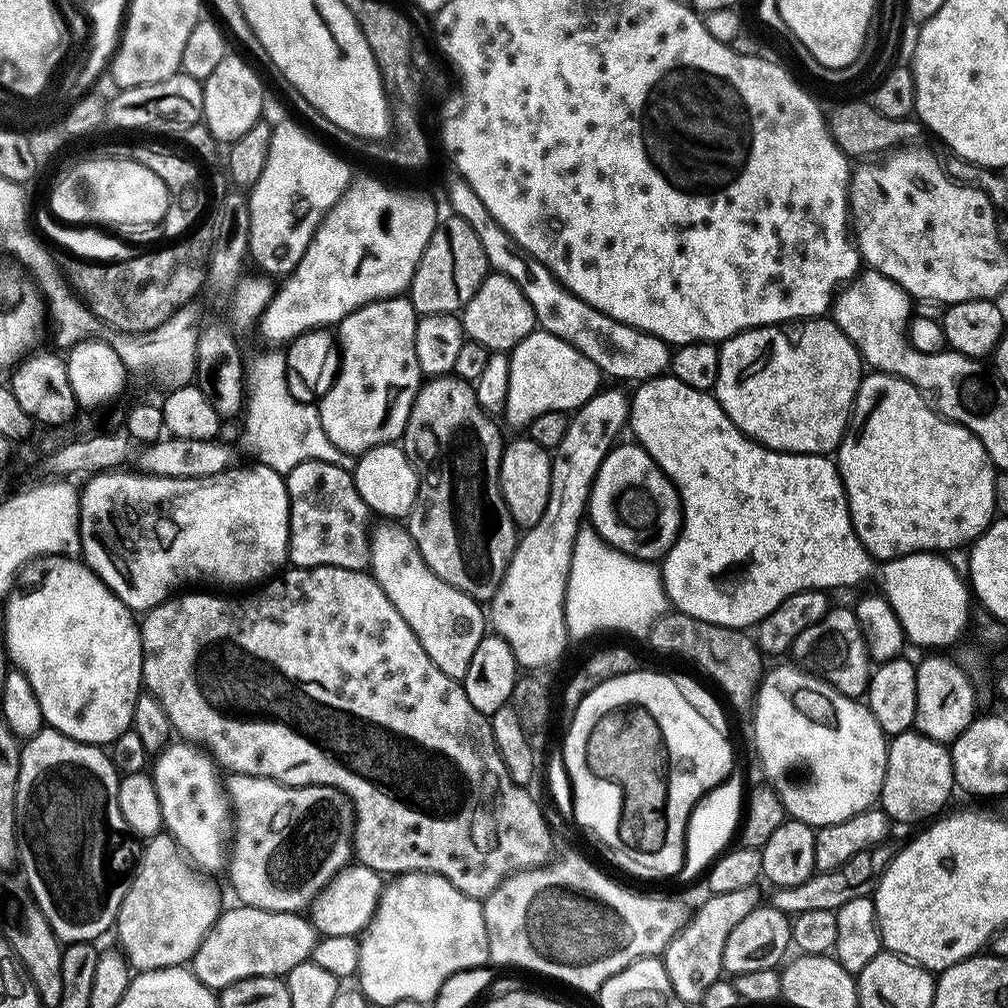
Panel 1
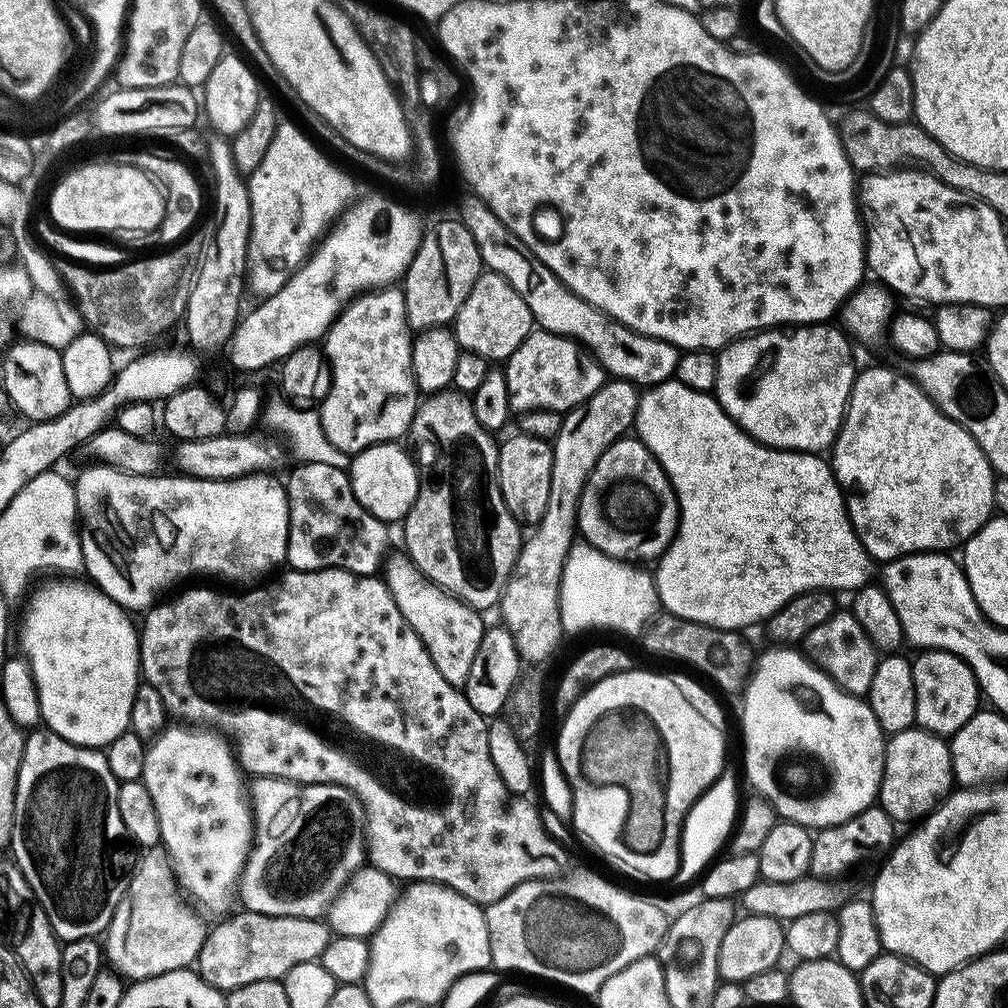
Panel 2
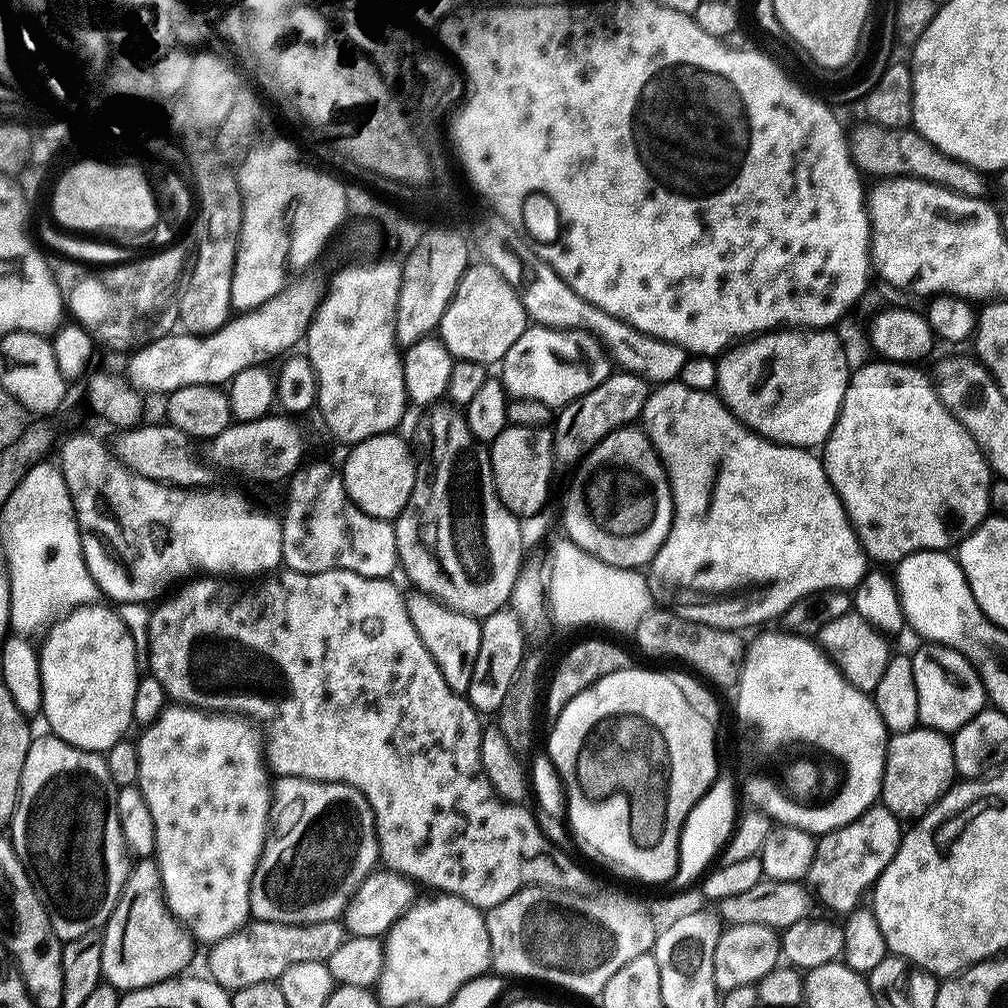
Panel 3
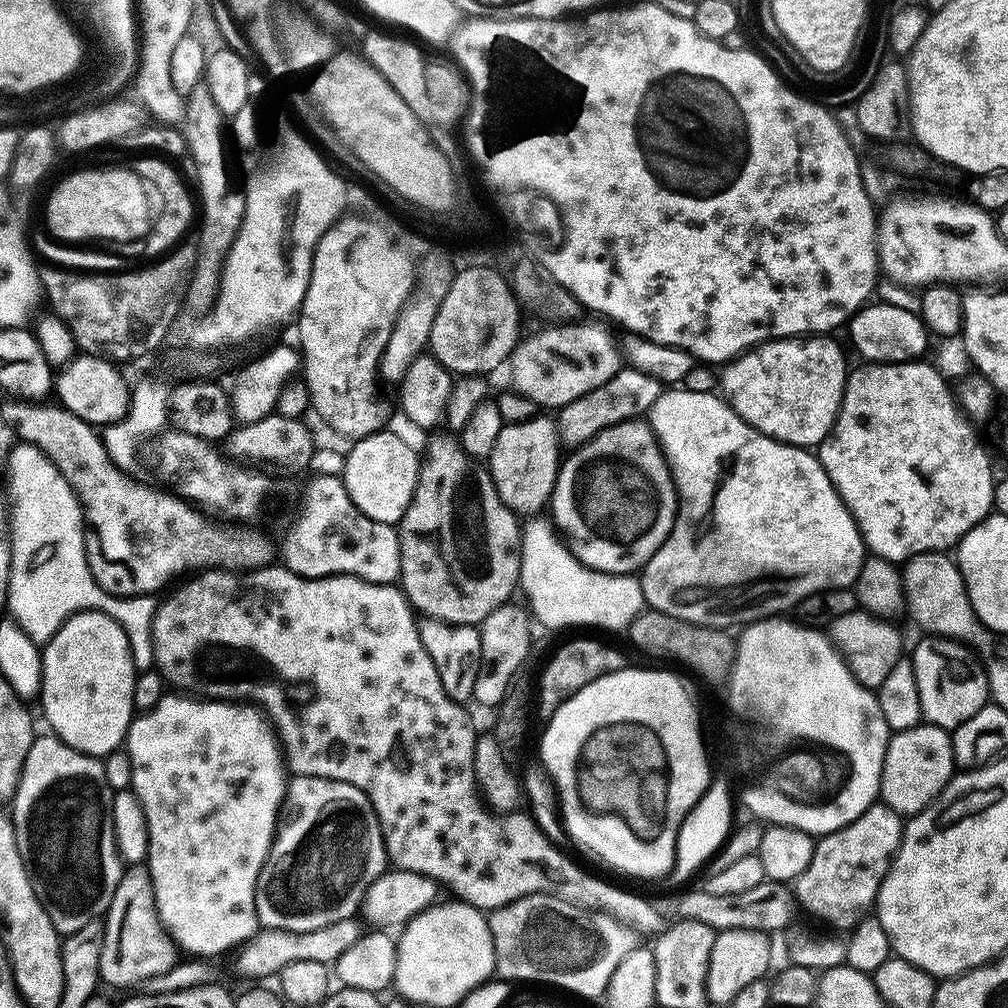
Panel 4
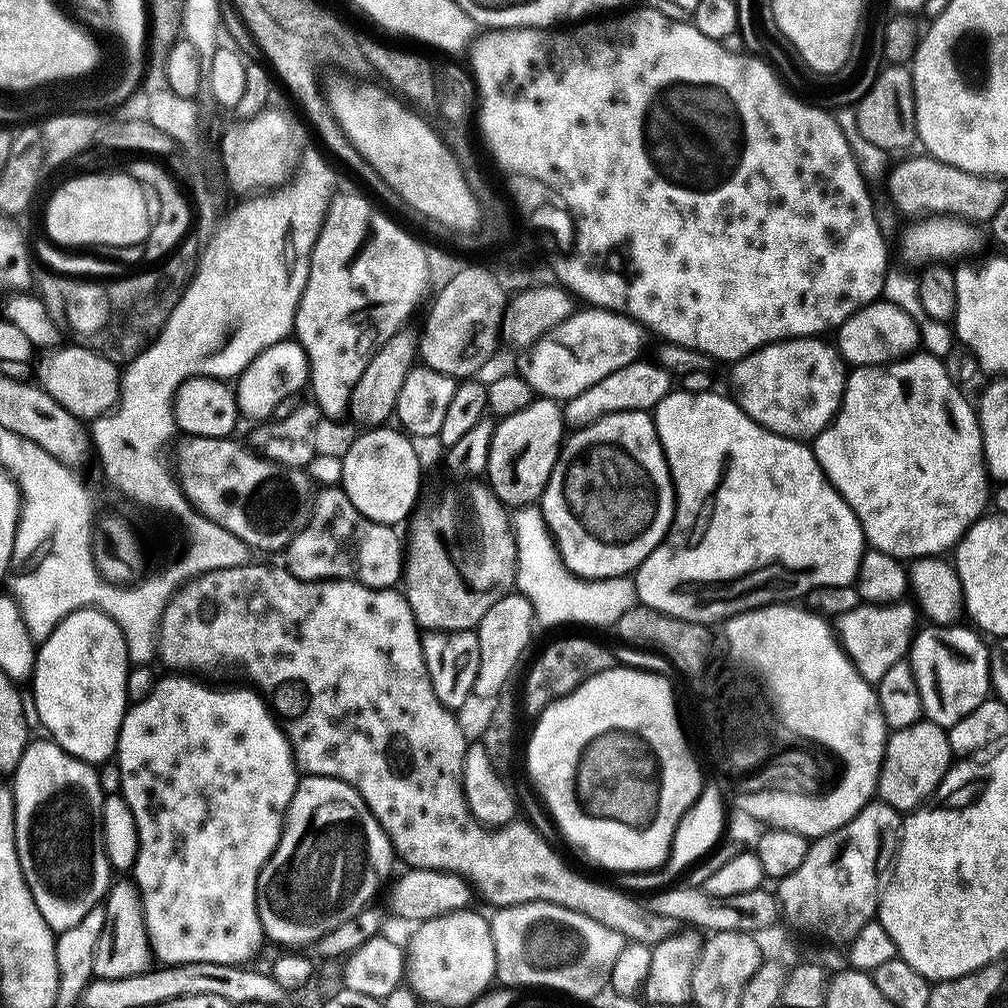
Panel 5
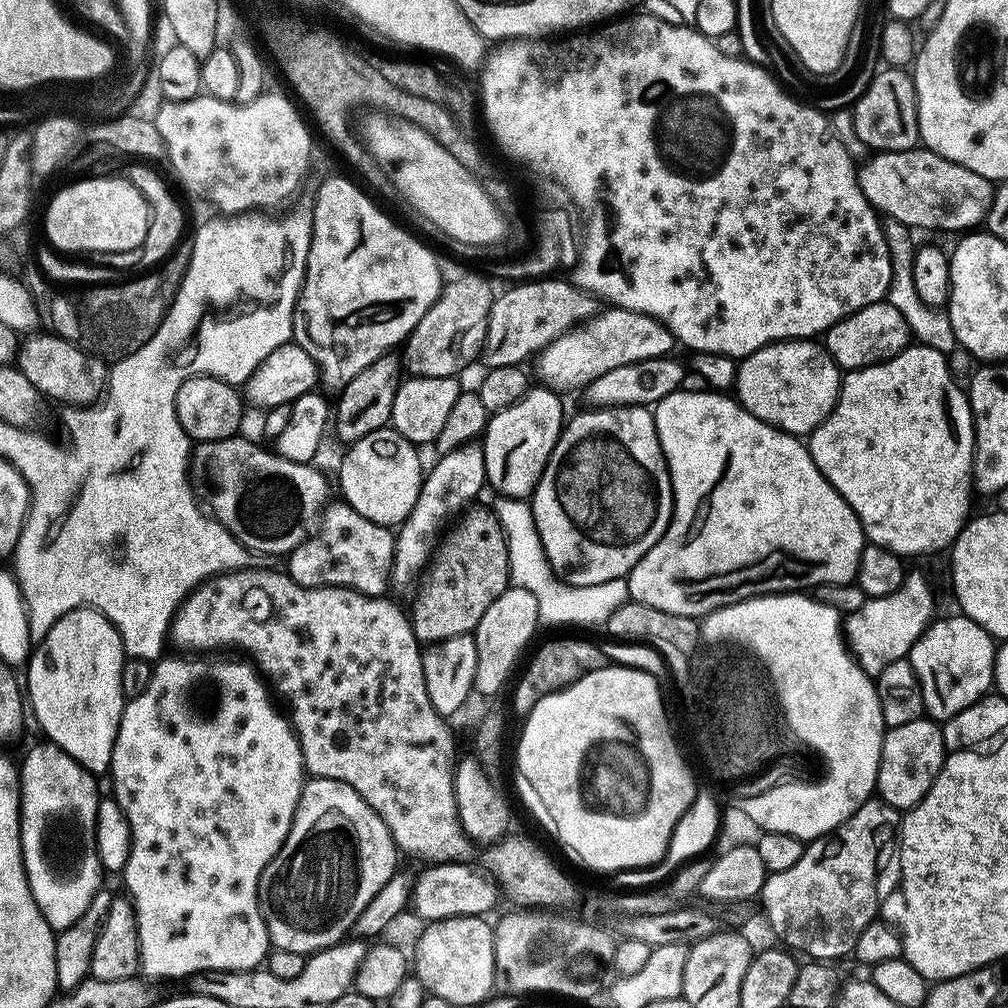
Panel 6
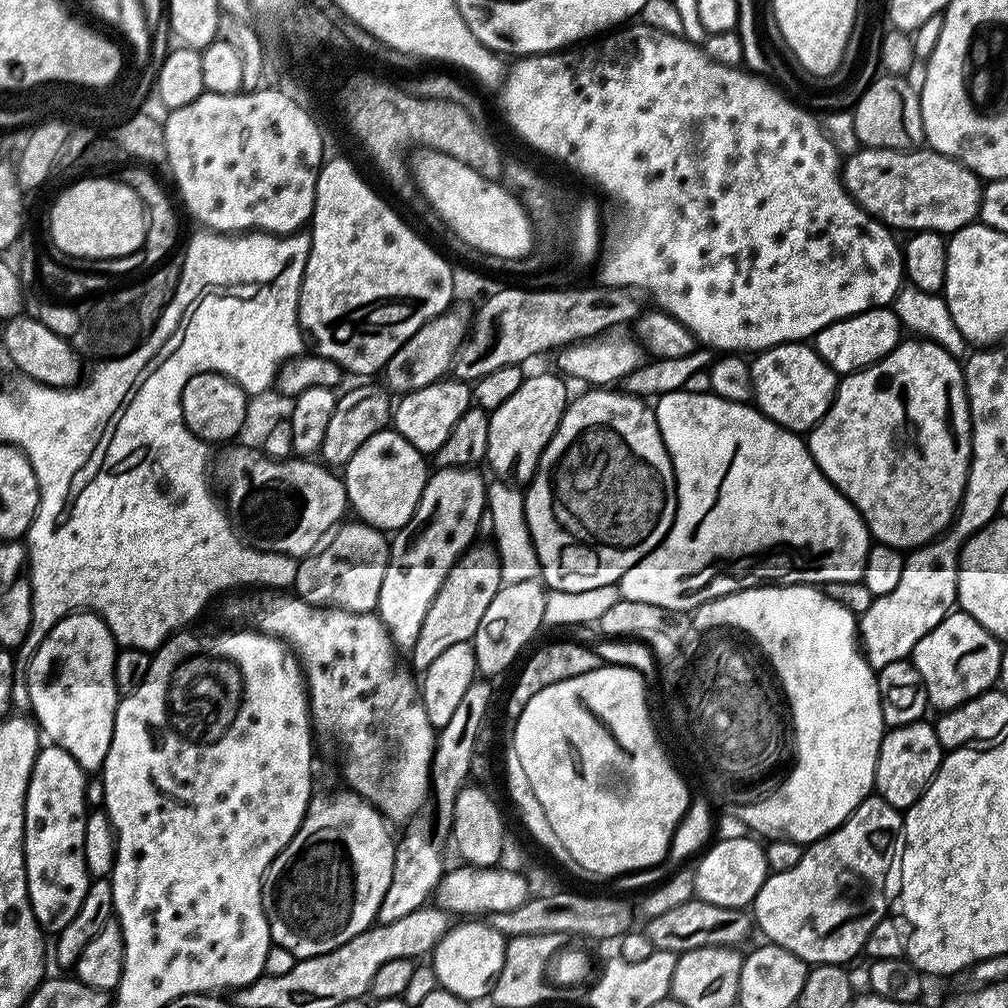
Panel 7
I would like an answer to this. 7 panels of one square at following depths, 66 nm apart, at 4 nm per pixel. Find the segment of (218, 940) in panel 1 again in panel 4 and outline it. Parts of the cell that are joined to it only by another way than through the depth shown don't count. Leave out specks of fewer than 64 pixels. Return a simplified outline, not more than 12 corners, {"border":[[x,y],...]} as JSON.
{"border":[[359,919],[322,930],[264,928],[236,964],[260,982],[290,962],[336,959],[362,935]]}

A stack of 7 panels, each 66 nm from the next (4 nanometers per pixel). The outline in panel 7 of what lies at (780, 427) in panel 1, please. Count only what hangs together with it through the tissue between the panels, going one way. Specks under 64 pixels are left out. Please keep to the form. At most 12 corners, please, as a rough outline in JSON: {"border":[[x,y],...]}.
{"border":[[811,343],[751,365],[755,407],[789,432],[815,428],[838,373]]}

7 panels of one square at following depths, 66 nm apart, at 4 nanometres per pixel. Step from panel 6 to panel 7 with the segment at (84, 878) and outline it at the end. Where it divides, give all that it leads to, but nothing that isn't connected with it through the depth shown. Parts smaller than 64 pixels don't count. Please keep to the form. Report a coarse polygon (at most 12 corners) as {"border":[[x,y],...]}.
{"border":[[49,743],[24,803],[34,918],[61,932],[90,883],[86,773]]}

